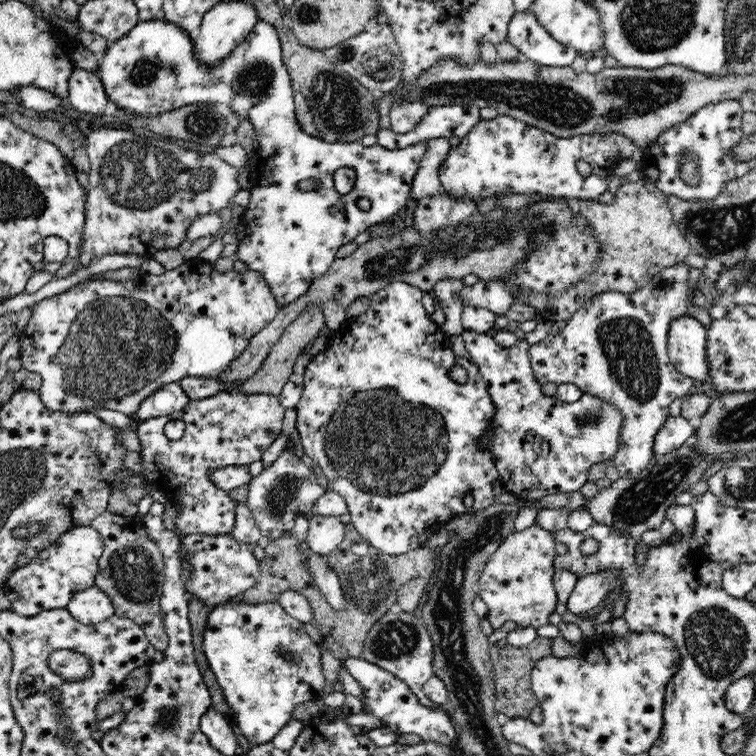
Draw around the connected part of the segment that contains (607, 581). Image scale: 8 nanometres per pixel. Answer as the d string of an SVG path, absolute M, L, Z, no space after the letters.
M619 570L610 572L596 572L582 576L577 580L572 594L567 600L567 609L572 614L589 614L598 611L605 596L612 589L619 589L623 585L623 576Z

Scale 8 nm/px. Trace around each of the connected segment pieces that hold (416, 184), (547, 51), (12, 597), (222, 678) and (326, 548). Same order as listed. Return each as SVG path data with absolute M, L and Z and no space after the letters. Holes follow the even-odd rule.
M432 138L427 141L428 150L420 160L411 188L410 196L415 201L422 200L426 196L438 196L443 192L438 171L445 156L452 150L446 138Z
M530 11L514 14L508 25L507 42L516 47L526 60L549 67L570 67L578 56L573 47L565 46L552 38L552 35L538 24Z
M76 526L62 533L27 565L16 568L4 582L11 609L22 616L34 616L45 610L65 608L77 592L95 585L103 546L101 534L91 526Z
M230 600L216 605L208 613L203 651L230 707L231 720L235 721L252 747L268 744L291 720L294 706L318 699L327 684L320 663L319 645L306 633L304 623L284 611L278 601L252 604ZM284 651L290 651L292 658L284 658Z
M310 516L307 543L316 554L331 553L345 537L345 525L336 516Z

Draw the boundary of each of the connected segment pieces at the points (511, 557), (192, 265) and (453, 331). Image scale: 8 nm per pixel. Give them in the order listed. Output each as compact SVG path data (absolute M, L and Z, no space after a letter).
M534 524L522 532L510 533L491 554L478 578L478 595L486 603L486 618L494 630L506 622L537 629L556 620L555 608L559 603L553 585L556 542L554 534Z
M197 257L182 261L180 266L174 270L168 270L160 276L141 273L135 282L133 280L114 282L114 280L104 280L104 278L102 280L88 279L62 294L56 294L56 296L34 303L31 311L32 317L28 325L24 327L23 331L20 331L19 359L21 368L40 374L42 384L38 392L45 408L49 408L52 412L57 410L68 414L91 412L92 408L108 408L108 410L116 410L116 412L122 412L128 416L136 413L144 399L165 385L178 383L188 377L216 379L230 366L230 362L234 362L246 350L250 339L274 320L279 312L279 305L276 303L267 281L258 272L254 270L236 272L233 269L220 273L213 264Z
M452 278L440 280L433 288L433 298L440 304L440 308L446 315L446 322L442 328L447 335L460 335L462 327L462 314L465 306L458 299L460 285Z

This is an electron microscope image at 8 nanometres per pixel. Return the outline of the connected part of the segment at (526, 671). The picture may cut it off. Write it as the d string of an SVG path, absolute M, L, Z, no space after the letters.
M537 636L528 646L516 648L507 644L504 648L499 648L497 643L489 644L490 660L495 669L495 689L497 700L495 710L503 712L511 720L516 718L527 720L531 710L539 704L535 692L532 690L531 672L534 665L541 659L552 655L552 638Z

